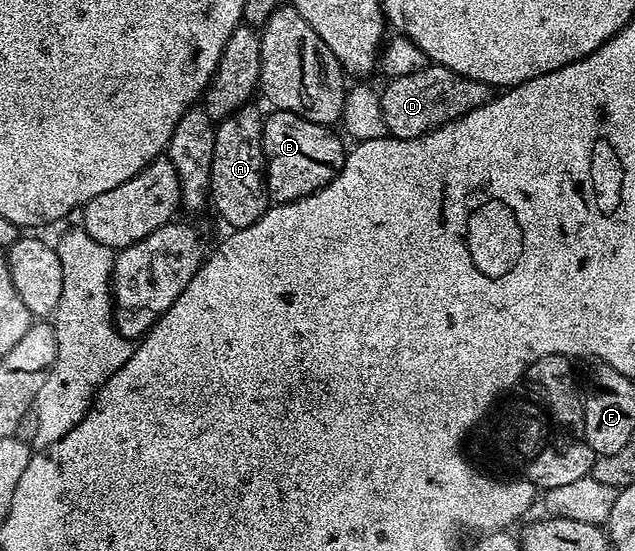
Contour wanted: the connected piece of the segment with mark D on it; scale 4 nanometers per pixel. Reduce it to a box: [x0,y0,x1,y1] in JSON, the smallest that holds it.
[380,64,491,138]

